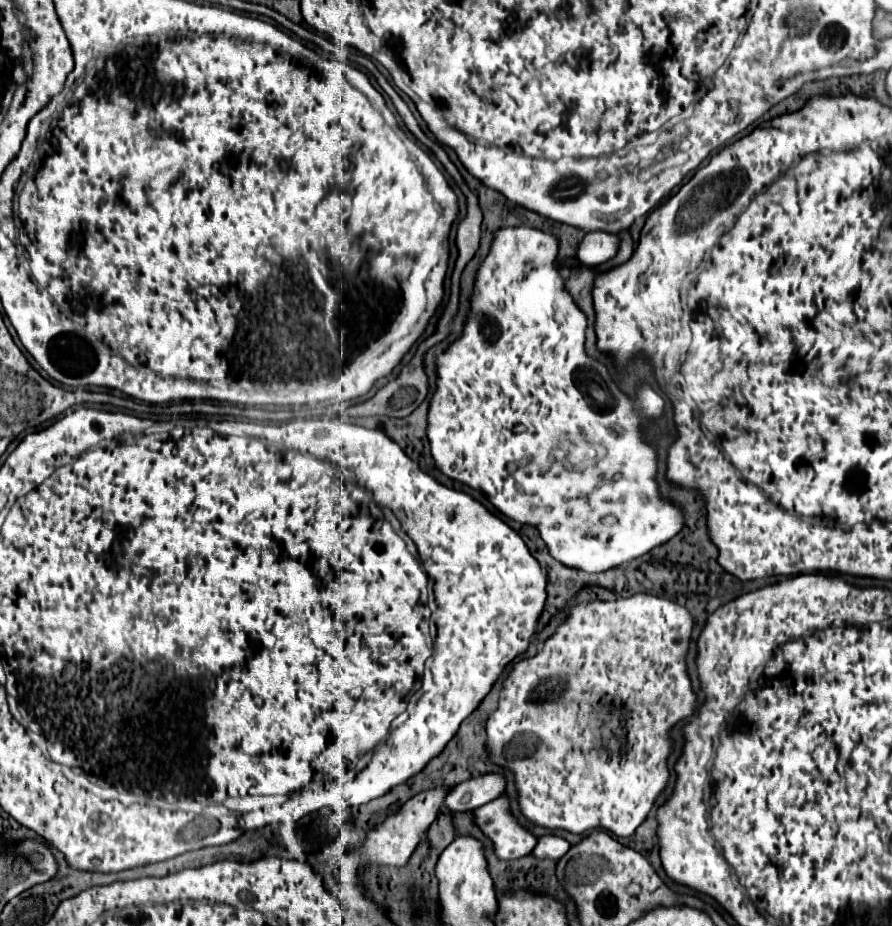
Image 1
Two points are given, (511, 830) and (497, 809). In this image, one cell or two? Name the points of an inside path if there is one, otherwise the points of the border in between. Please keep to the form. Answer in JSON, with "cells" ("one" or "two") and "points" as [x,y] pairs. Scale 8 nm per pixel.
{"cells":"one","points":[[500,822]]}

